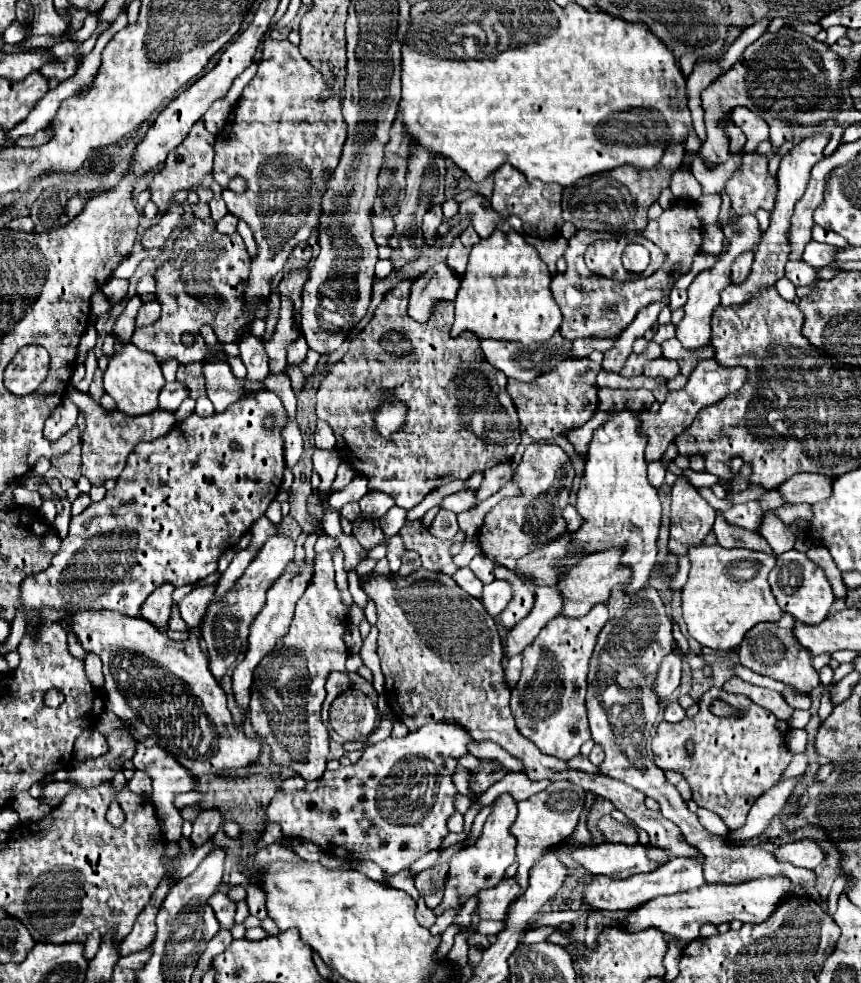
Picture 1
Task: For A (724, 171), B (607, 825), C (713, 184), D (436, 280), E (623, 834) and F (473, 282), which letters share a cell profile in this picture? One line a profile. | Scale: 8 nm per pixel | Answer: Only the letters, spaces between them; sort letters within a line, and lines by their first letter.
A C
B E
D
F

